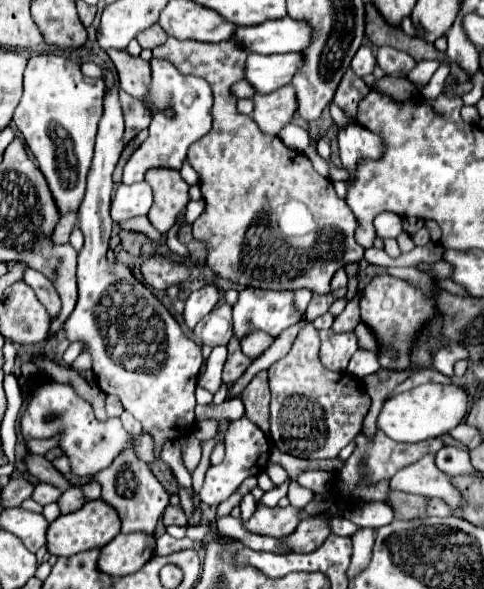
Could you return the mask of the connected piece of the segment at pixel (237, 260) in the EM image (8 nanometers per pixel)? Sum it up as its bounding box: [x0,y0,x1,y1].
[152,37,364,295]

